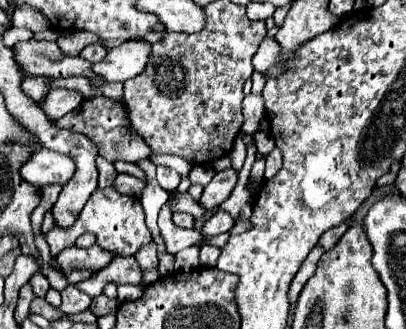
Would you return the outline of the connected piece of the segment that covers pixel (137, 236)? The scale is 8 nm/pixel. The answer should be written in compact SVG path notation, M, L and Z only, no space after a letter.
M106 187L106 189L98 189L96 193L92 193L92 197L88 199L86 207L82 209L80 217L76 219L76 223L68 229L60 229L60 227L52 227L46 235L46 241L50 245L50 253L52 257L56 257L60 251L74 247L76 239L82 233L94 233L98 237L98 245L104 249L112 249L116 255L134 255L142 245L152 241L152 235L144 223L144 209L138 197L128 197L118 193L114 187Z

